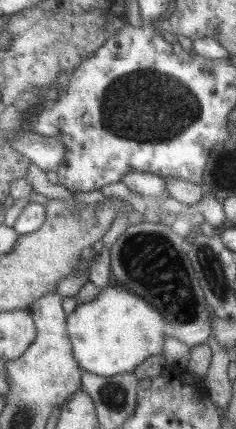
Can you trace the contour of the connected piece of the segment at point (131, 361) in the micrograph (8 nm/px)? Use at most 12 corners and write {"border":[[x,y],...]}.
{"border":[[121,284],[66,315],[81,372],[132,373],[166,320]]}

